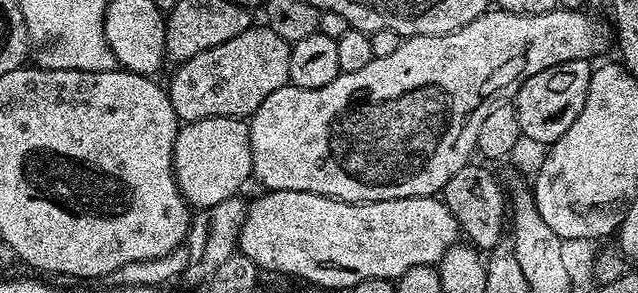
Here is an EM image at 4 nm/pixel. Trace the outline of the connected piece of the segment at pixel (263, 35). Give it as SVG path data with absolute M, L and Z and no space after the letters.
M252 27L181 62L168 84L170 102L179 122L199 121L209 117L249 118L260 107L260 103L272 95L272 91L289 82L290 47L291 42L280 39L276 31Z

